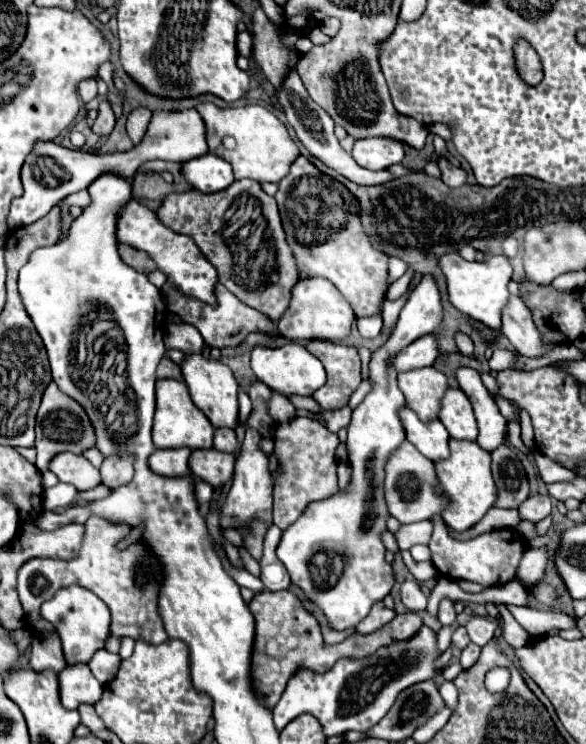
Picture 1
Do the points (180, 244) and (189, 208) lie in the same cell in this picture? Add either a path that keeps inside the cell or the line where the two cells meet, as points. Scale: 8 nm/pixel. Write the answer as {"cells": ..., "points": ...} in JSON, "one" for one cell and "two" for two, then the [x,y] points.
{"cells":"two","points":[[156,212],[159,221],[164,223],[165,227],[172,229],[175,233],[188,235],[193,238],[205,259],[217,270],[218,282]]}

